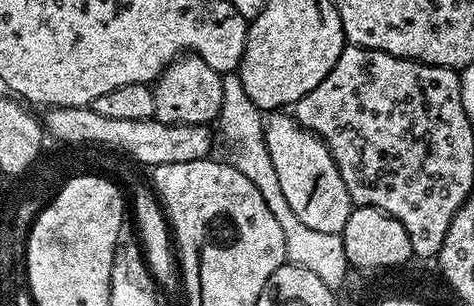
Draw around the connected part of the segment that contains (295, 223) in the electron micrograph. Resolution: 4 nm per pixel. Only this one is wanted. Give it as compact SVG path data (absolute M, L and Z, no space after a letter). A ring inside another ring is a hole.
M227 72L222 78L222 84L224 85L223 100L216 127L222 130L223 141L230 143L226 147L225 162L240 173L244 173L244 177L248 177L248 181L252 181L252 185L260 189L260 197L264 197L264 205L272 209L272 217L276 217L280 229L284 229L287 260L310 270L311 273L316 273L316 277L320 277L324 285L332 289L342 288L345 275L351 270L348 257L344 253L342 236L336 233L319 233L317 229L304 225L300 217L296 217L296 212L293 211L292 205L288 205L280 189L280 181L276 178L276 165L272 165L272 157L268 153L264 113L248 97L248 93L244 92L243 82L235 72Z

